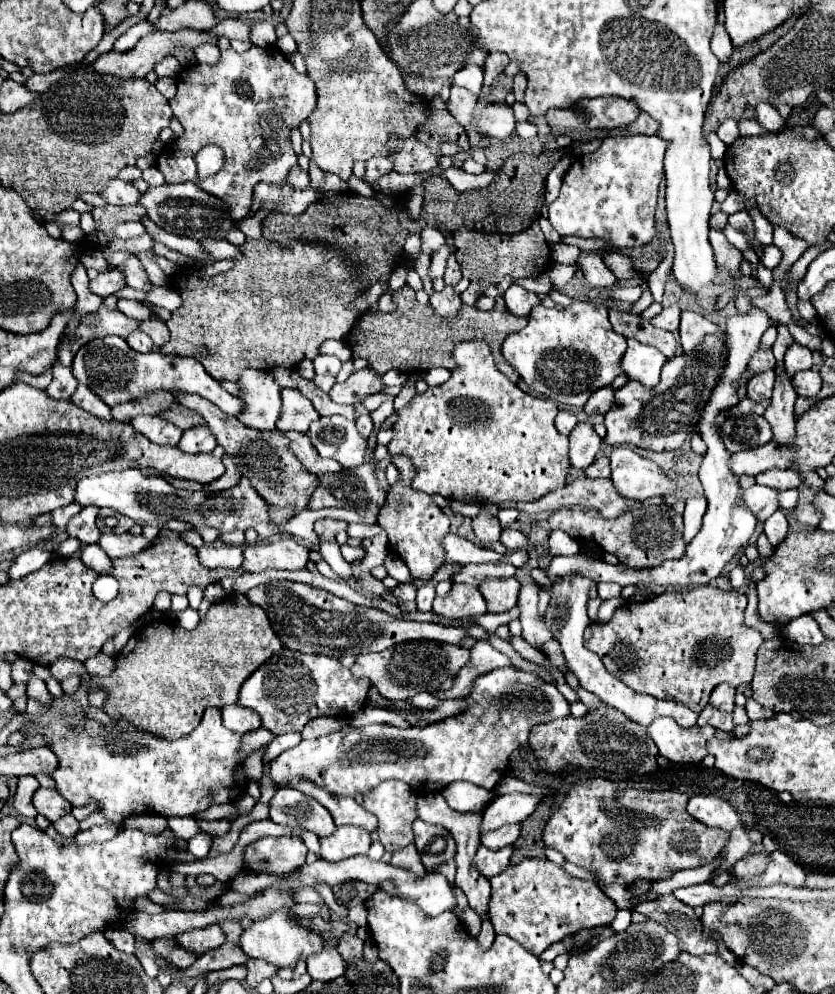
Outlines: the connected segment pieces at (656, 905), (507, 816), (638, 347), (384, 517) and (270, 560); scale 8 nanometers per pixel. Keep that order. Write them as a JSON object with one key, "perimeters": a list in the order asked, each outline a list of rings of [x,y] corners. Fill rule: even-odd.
{"perimeters":[[[[672,894],[662,896],[658,900],[642,902],[634,910],[640,914],[654,918],[658,924],[666,926],[670,932],[674,932],[680,938],[680,948],[690,954],[706,954],[706,952],[718,952],[718,944],[712,936],[704,936],[702,922],[694,914],[690,906],[676,900]]],[[[504,794],[496,796],[484,810],[484,820],[482,820],[482,830],[494,830],[510,822],[522,822],[526,820],[536,806],[540,804],[542,794]]],[[[628,340],[628,350],[620,364],[630,380],[654,388],[660,382],[660,370],[666,364],[666,360],[668,358],[654,346],[640,344],[638,340]]],[[[392,456],[392,464],[400,472],[400,480],[390,486],[388,500],[380,510],[377,523],[388,535],[390,550],[408,566],[414,580],[430,580],[434,572],[446,564],[446,552],[442,546],[444,536],[450,532],[450,518],[432,502],[428,494],[412,490],[414,478],[414,462],[406,456]],[[398,498],[402,502],[398,502]]],[[[292,538],[276,542],[244,544],[244,572],[264,570],[304,570],[308,564],[308,548],[296,544]]]]}

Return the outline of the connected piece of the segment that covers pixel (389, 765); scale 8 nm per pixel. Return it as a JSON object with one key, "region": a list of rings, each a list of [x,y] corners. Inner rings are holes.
{"region":[[[498,668],[480,676],[478,682],[474,682],[474,688],[468,700],[472,704],[466,712],[424,728],[412,726],[402,730],[388,724],[370,724],[362,728],[344,726],[332,734],[326,734],[314,740],[302,740],[298,746],[284,750],[276,760],[270,762],[270,776],[274,784],[284,784],[292,778],[310,778],[318,786],[324,786],[328,792],[338,796],[356,796],[358,792],[368,794],[376,784],[388,778],[408,782],[418,794],[440,792],[456,780],[466,780],[486,790],[494,790],[496,782],[508,771],[512,750],[529,744],[530,730],[536,724],[546,724],[570,714],[570,706],[566,698],[556,690],[554,684],[546,684],[536,674],[522,672],[518,668]]]}

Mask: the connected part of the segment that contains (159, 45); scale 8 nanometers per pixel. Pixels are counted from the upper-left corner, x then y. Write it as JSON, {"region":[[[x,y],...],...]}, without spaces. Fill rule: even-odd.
{"region":[[[180,30],[174,34],[168,32],[152,32],[144,36],[138,46],[130,52],[108,52],[100,56],[92,68],[102,74],[114,74],[120,78],[132,78],[132,76],[146,76],[156,62],[172,54],[172,44],[182,42],[186,48],[194,50],[202,42],[212,42],[208,34],[198,30]]]}

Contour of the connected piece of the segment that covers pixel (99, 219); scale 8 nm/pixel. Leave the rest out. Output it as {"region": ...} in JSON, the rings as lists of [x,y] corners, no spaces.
{"region":[[[138,204],[134,206],[102,206],[102,208],[94,208],[90,212],[100,228],[100,232],[104,232],[106,236],[114,230],[114,226],[124,224],[128,220],[140,220],[142,216],[146,216],[146,210]]]}

